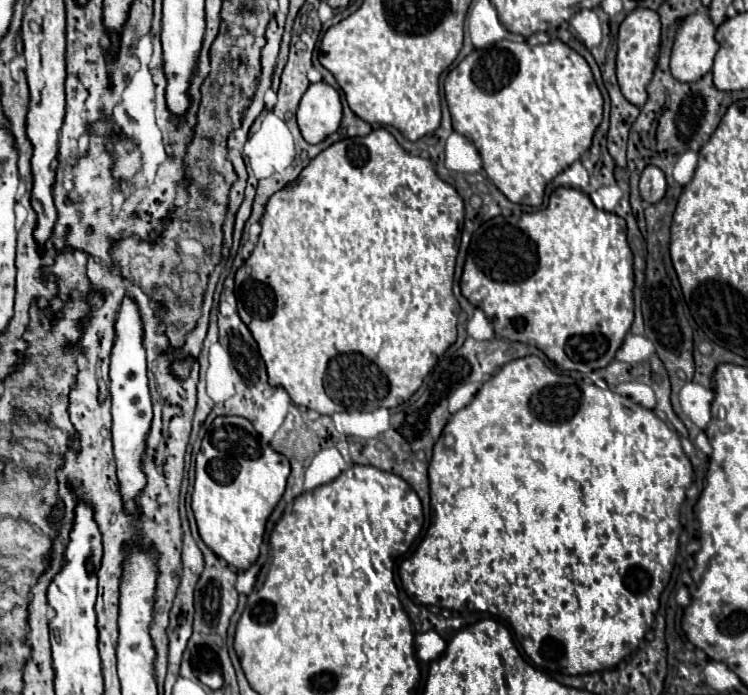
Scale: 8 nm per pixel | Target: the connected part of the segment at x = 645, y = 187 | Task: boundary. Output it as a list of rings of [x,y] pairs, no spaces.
[[[647,166],[641,174],[641,182],[639,182],[639,190],[641,190],[641,198],[649,204],[659,202],[665,196],[665,174],[657,168],[657,166]]]

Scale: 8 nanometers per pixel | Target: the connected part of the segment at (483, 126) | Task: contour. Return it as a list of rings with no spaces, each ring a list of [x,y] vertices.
[[[501,40],[483,50],[473,50],[445,78],[445,100],[453,130],[473,140],[489,180],[515,204],[541,206],[545,186],[579,160],[591,146],[603,118],[603,96],[585,58],[561,40],[529,46],[527,42]]]

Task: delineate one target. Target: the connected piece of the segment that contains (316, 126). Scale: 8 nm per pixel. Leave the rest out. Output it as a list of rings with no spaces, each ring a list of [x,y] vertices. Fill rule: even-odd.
[[[327,82],[311,84],[299,102],[297,124],[309,144],[319,144],[333,134],[341,124],[339,92]]]

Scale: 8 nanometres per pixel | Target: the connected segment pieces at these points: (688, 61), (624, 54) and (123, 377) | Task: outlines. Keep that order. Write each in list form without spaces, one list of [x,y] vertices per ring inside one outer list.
[[[689,14],[675,32],[671,50],[671,74],[675,80],[693,82],[711,72],[717,52],[715,26],[709,14]]]
[[[635,8],[619,26],[619,38],[617,38],[617,80],[621,86],[623,96],[635,104],[641,106],[647,100],[647,84],[653,78],[655,66],[657,66],[657,54],[659,54],[659,40],[661,40],[661,22],[655,10],[649,8]]]
[[[125,298],[117,318],[117,340],[111,354],[111,398],[113,398],[113,450],[117,462],[117,476],[121,482],[121,496],[125,510],[131,514],[139,514],[133,498],[145,486],[145,474],[141,472],[141,456],[145,454],[145,436],[149,432],[149,424],[153,418],[151,396],[147,386],[147,362],[145,348],[141,344],[143,324],[141,316],[131,298]]]

